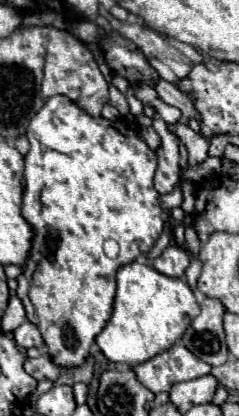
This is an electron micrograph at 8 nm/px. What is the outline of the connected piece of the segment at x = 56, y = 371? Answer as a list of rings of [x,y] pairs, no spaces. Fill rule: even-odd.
[[[46,353],[38,359],[26,359],[26,365],[24,369],[38,381],[42,379],[50,379],[50,381],[56,381],[58,375],[60,375],[60,365],[52,363],[52,357]]]

